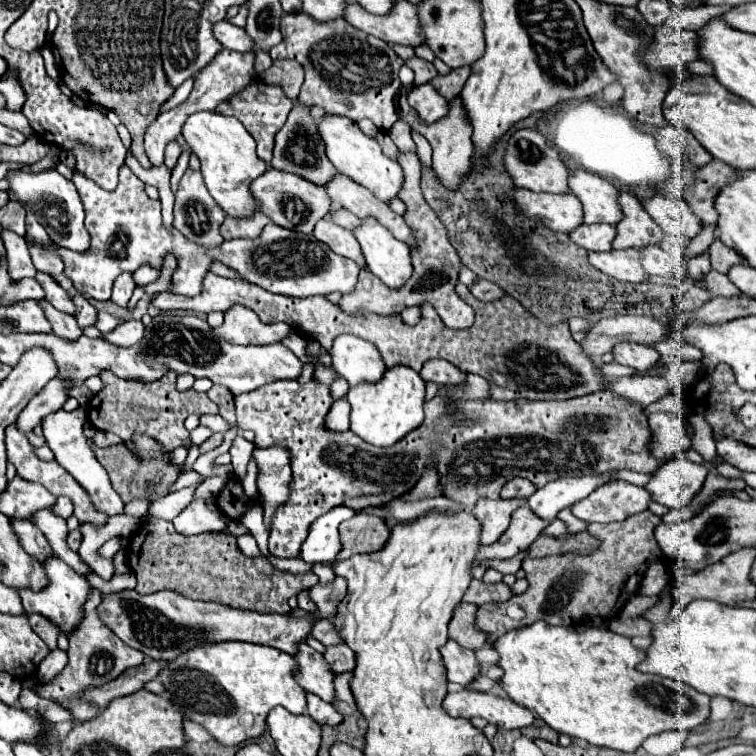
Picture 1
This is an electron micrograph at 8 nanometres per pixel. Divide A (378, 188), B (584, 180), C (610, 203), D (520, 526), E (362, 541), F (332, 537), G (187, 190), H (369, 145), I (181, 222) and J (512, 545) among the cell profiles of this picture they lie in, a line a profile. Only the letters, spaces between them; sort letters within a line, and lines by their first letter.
A H
B C
D J
E
F
G I

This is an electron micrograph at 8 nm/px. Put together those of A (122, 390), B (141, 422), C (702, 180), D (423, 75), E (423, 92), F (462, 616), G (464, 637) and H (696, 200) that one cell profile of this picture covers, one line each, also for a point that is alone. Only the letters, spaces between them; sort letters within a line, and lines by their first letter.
A B
C H
D
E
F G

